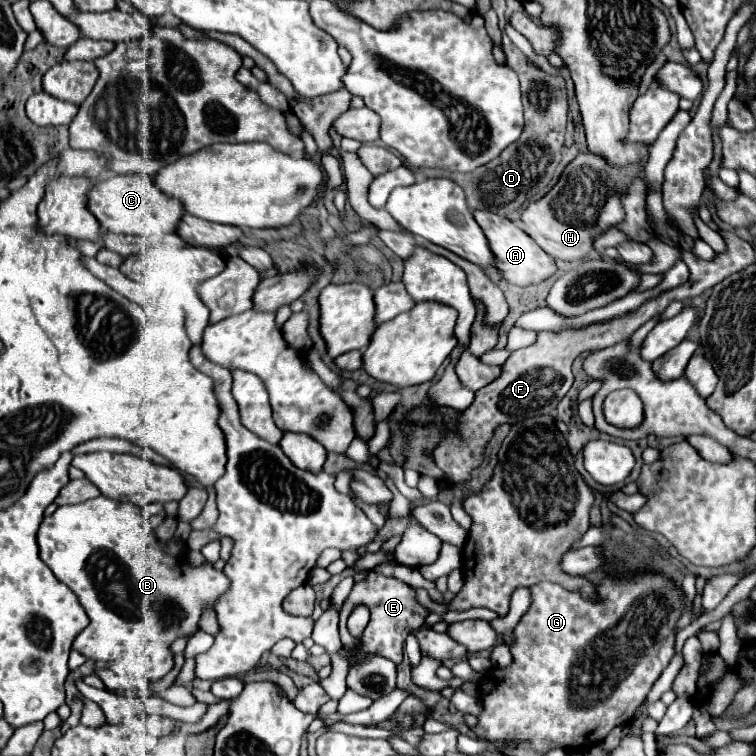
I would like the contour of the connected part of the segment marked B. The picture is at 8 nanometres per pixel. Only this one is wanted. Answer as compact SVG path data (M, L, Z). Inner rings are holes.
M98 496L80 504L60 506L52 516L44 518L38 528L40 560L78 596L78 602L90 618L90 624L72 642L72 648L90 660L122 660L144 642L160 640L172 644L176 638L192 638L200 632L204 610L214 610L218 596L230 588L228 576L210 562L192 566L186 556L168 554L168 544L158 540L154 530L144 526L144 520L140 506Z

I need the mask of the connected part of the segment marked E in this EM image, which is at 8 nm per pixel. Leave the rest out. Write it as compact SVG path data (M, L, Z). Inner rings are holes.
M368 572L368 576L360 582L354 584L352 592L348 594L346 602L340 608L340 638L342 638L342 646L344 648L358 648L364 654L370 656L384 656L388 660L392 660L396 665L403 660L404 640L410 632L418 630L424 624L428 610L424 606L420 606L414 598L414 588L410 588L408 584L396 580L396 578L386 578L378 572ZM356 604L366 604L370 608L370 622L366 626L366 630L362 632L362 636L354 638L348 628L346 628L346 620L352 612L352 608Z

